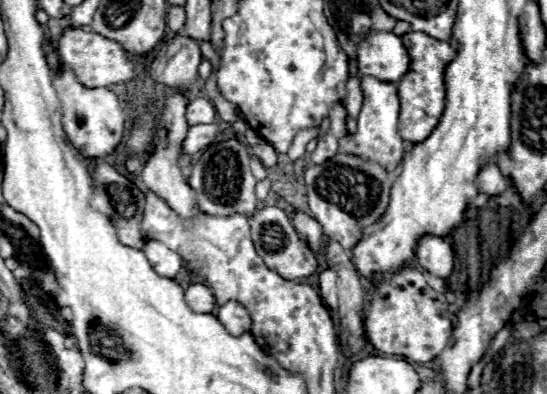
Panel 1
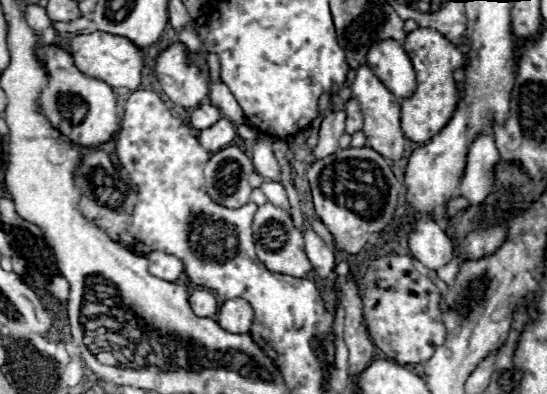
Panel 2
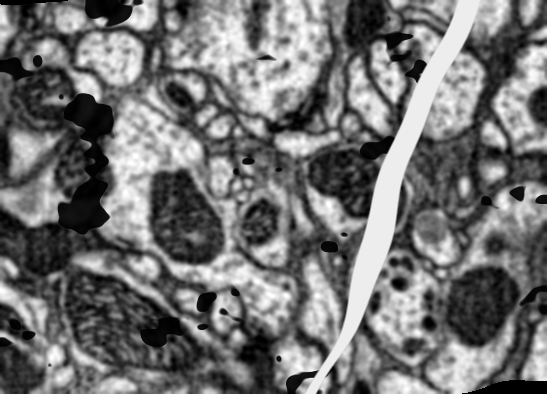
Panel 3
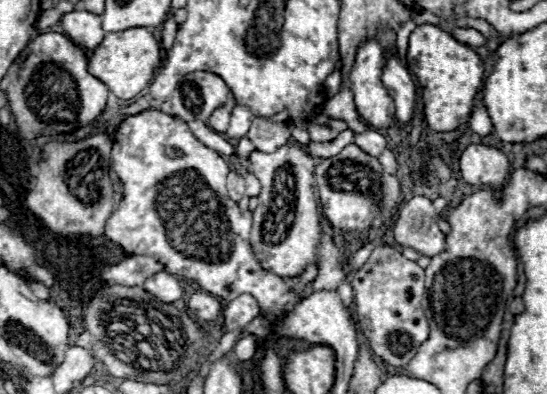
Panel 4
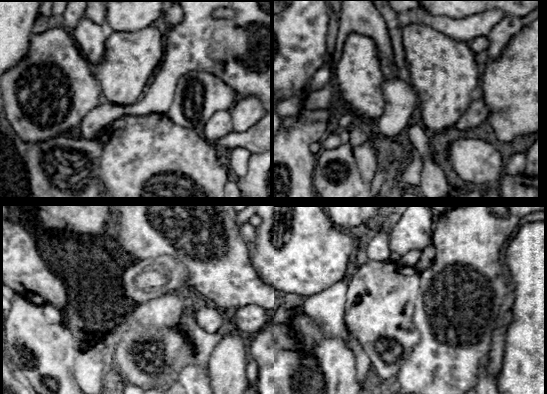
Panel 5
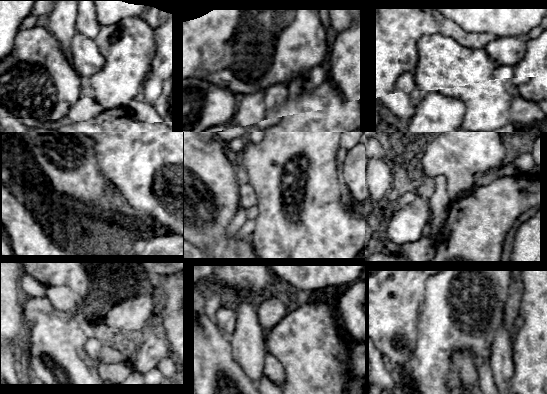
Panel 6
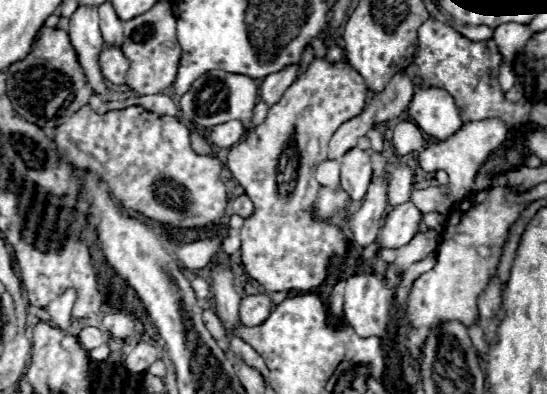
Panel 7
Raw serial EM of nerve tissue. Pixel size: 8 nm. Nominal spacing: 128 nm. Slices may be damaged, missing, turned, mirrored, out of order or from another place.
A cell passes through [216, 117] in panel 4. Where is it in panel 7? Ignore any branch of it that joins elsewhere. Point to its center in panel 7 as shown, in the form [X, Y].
[228, 135]

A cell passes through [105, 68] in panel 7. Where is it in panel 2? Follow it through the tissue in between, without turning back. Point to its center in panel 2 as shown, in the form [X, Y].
[61, 8]

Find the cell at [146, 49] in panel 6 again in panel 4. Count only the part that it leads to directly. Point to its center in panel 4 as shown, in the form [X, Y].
[125, 61]

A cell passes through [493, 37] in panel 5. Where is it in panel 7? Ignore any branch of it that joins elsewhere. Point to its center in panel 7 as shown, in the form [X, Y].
[506, 76]

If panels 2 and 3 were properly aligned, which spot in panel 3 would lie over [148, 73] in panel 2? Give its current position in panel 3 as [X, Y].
[140, 69]

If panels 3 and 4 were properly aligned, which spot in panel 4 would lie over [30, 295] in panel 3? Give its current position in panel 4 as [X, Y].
[46, 302]

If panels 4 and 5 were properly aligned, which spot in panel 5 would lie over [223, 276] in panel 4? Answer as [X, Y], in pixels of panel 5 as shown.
[226, 285]

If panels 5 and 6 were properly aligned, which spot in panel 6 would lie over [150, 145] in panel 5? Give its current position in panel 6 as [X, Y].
[164, 135]

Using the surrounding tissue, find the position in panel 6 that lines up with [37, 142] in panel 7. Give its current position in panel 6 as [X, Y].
[47, 134]

